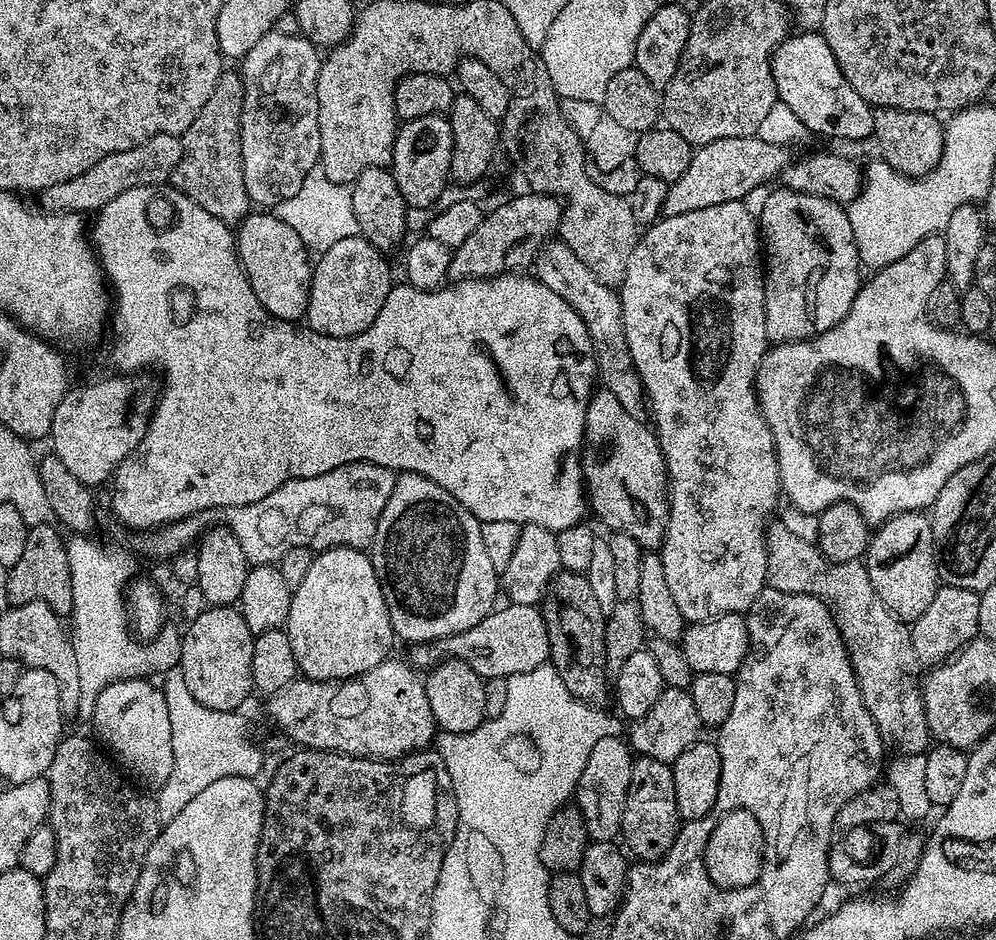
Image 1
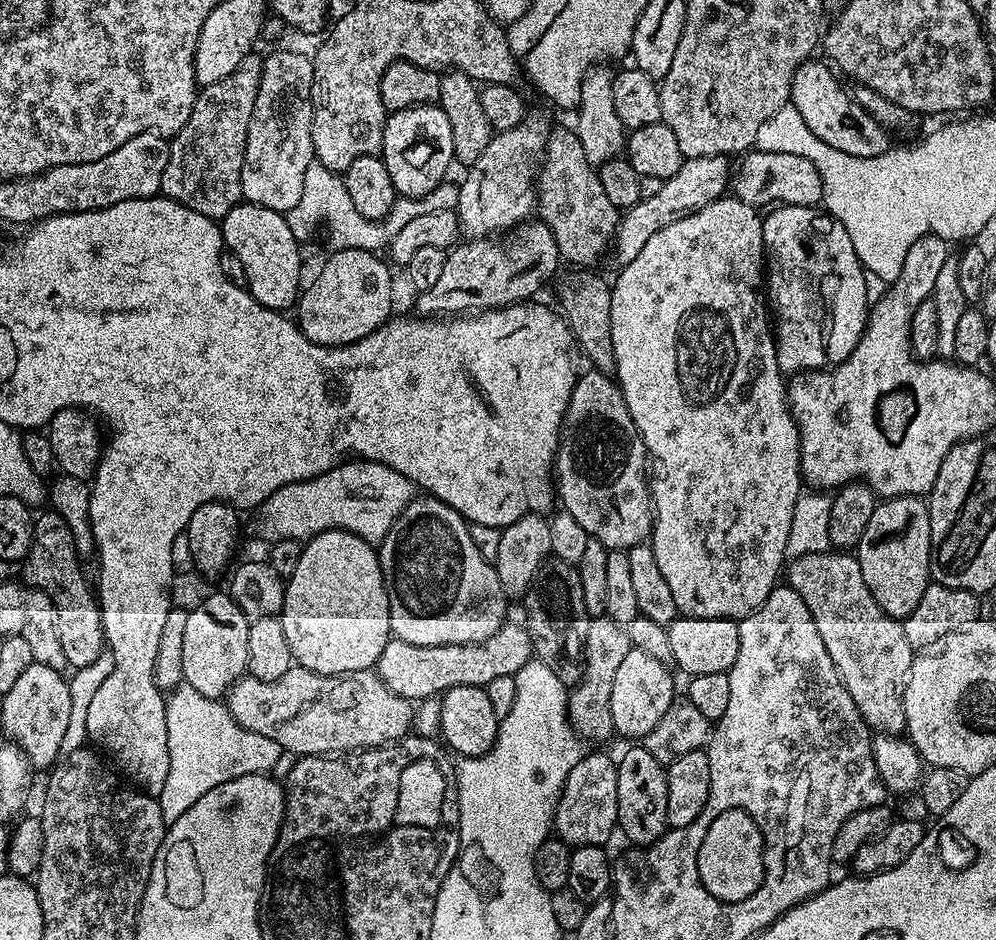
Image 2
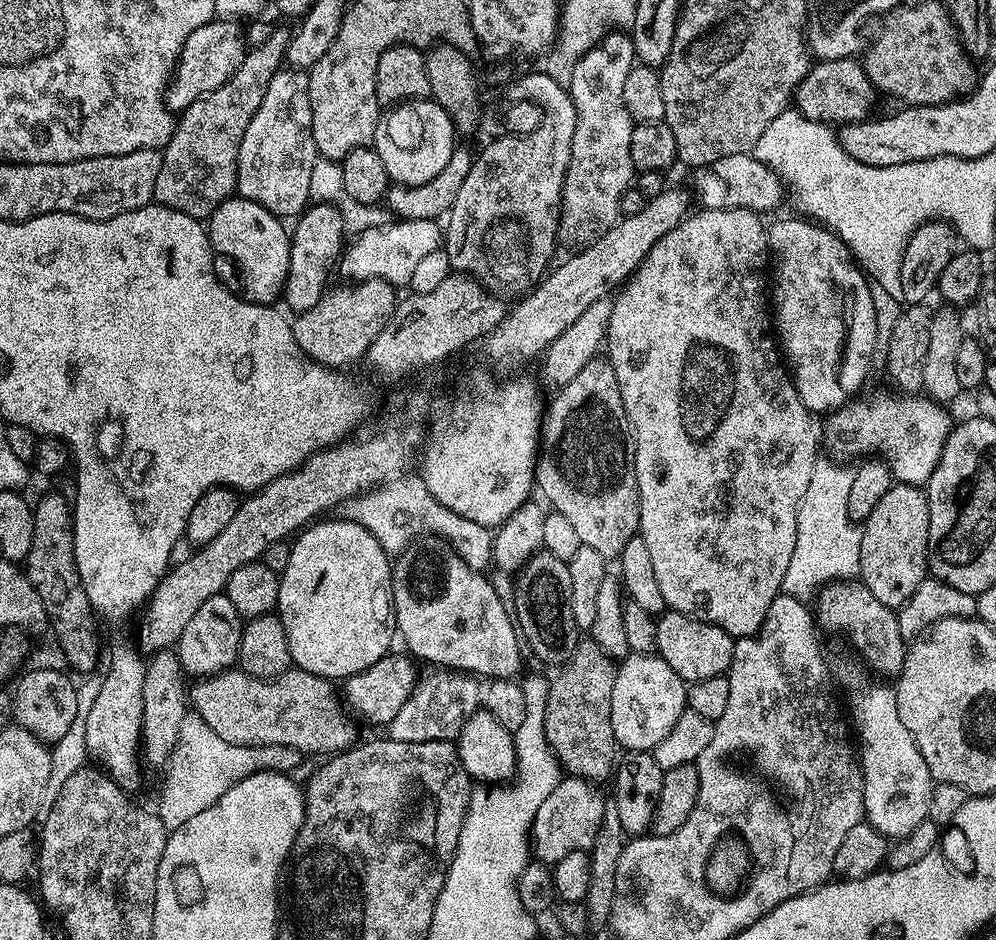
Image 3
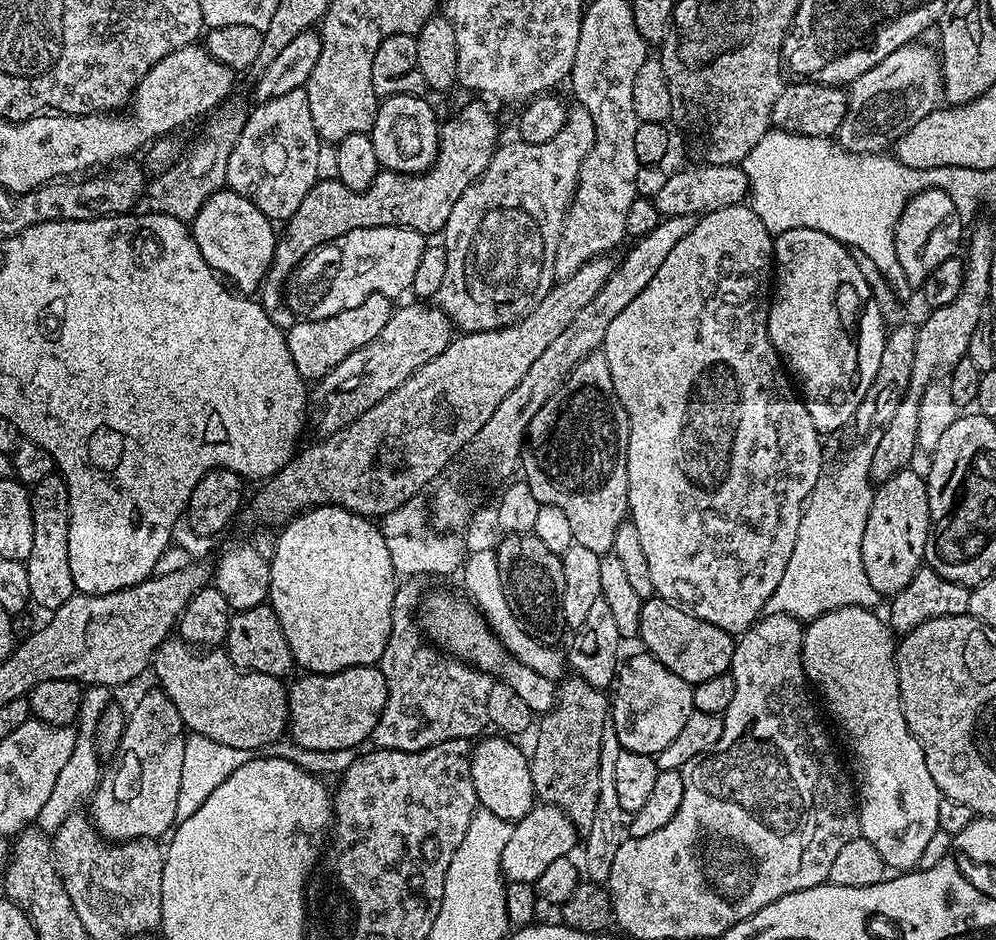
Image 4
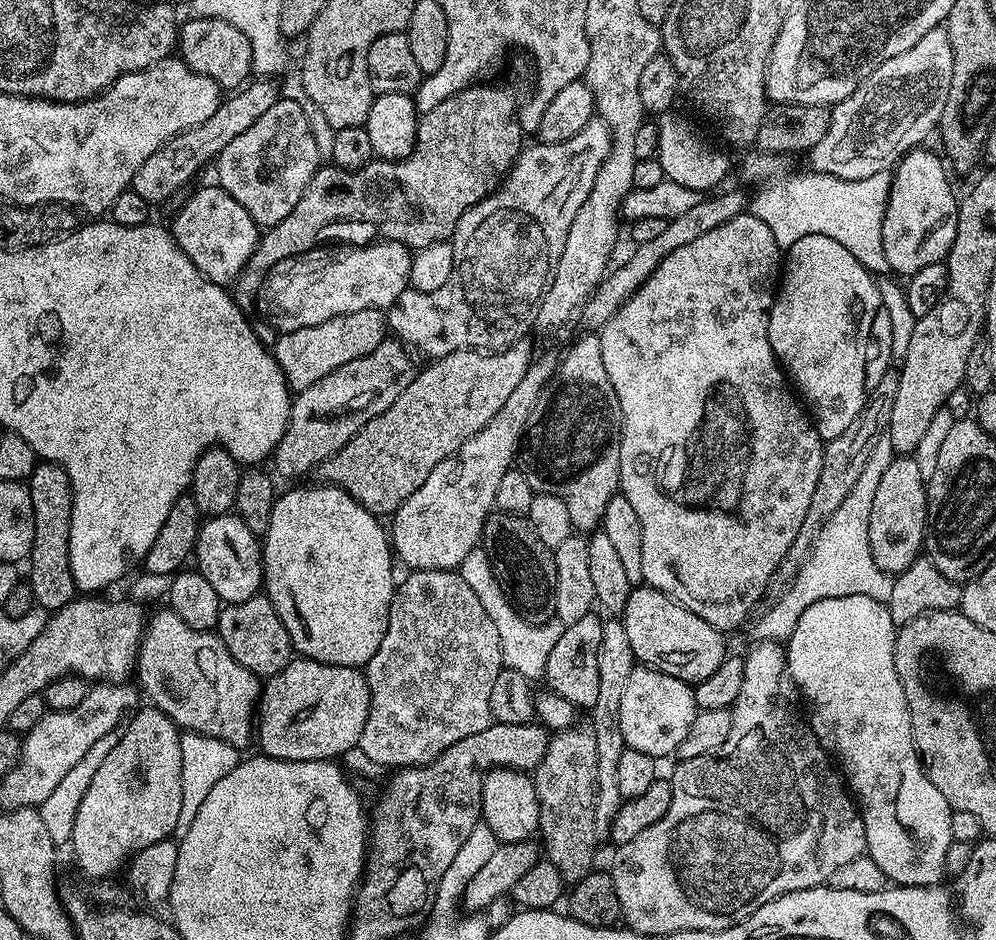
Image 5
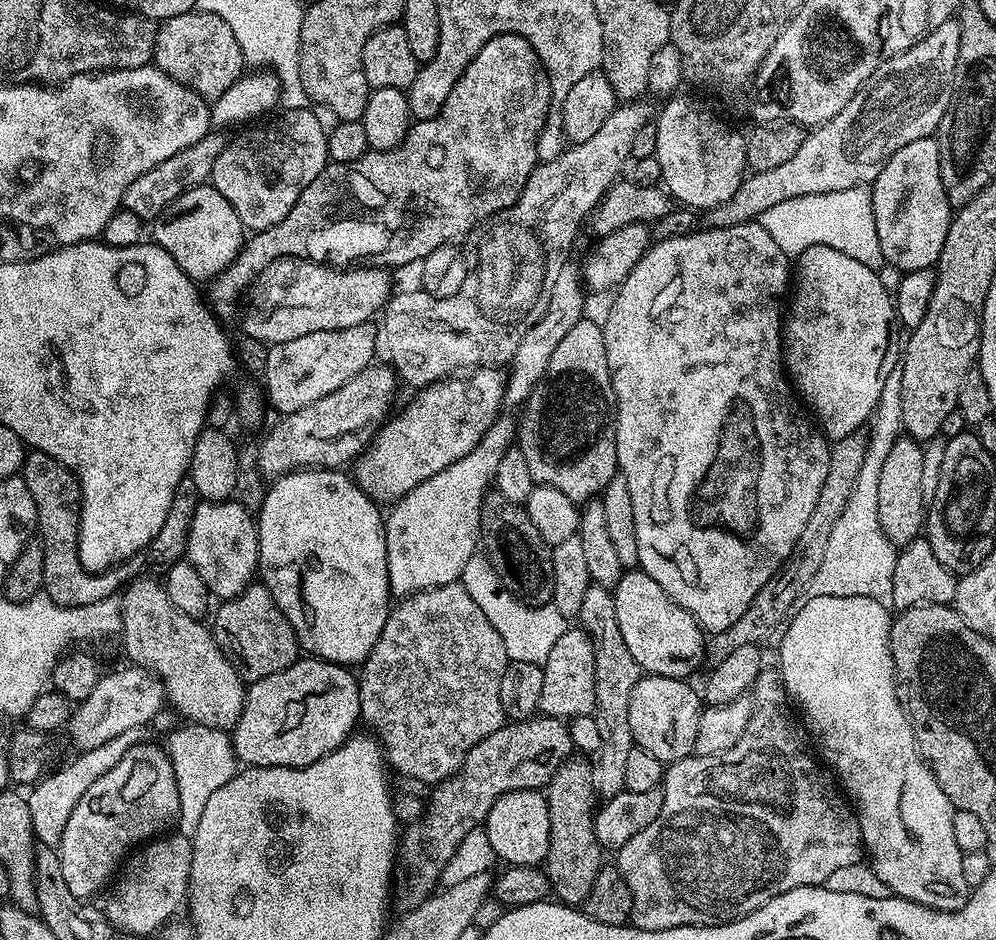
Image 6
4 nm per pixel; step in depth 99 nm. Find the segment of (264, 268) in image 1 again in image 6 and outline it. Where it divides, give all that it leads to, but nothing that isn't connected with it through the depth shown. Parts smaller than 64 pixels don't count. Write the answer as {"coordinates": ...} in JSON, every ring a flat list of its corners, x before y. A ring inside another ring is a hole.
{"coordinates":[[211,183,199,184,197,188,186,190,174,198,174,202,170,202,166,210,156,217,151,228,154,243,166,250,166,254,182,266,188,277,197,282,211,282,222,270,226,270,244,247,246,239,244,223,238,214,234,214,234,206,230,206,230,202,226,202]]}

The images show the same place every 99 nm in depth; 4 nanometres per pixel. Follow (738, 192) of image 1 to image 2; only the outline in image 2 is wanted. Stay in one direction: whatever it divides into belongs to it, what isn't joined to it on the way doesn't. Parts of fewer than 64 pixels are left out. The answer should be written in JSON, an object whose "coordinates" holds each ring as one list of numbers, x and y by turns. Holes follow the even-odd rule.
{"coordinates":[[707,156,706,158,690,158,674,174,674,178,665,180,662,190,647,193,635,205,627,209,620,217,620,227,616,230,614,253,617,265,623,266,634,261,639,250,645,246,658,230,671,226,678,219,686,218,704,207,710,206,729,191,730,160,727,156]]}

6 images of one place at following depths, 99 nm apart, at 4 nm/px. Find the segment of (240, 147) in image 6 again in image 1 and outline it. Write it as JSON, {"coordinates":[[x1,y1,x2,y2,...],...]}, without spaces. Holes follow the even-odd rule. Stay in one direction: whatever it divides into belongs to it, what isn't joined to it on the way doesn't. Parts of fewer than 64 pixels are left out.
{"coordinates":[[271,31,239,61,238,71,244,83,242,98,242,170,246,178,248,196,256,206,273,206,294,197,302,180,320,163,320,127,318,126,318,98,316,83,321,53,305,36,291,36]]}

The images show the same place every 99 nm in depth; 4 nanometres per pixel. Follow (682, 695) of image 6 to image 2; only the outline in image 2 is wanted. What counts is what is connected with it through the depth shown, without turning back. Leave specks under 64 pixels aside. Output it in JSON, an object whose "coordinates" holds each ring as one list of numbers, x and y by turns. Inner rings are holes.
{"coordinates":[[631,648,626,658,618,665,614,674,614,686,610,690,610,718,617,737,625,736,628,742,640,742,654,726,658,726,662,714,670,710,672,701,677,699,678,692,672,685,669,665,642,654,642,650]]}

